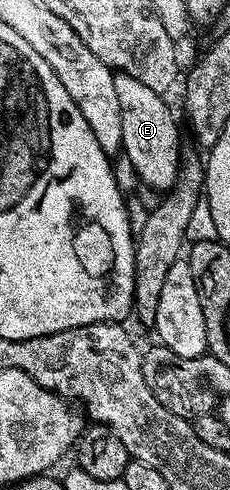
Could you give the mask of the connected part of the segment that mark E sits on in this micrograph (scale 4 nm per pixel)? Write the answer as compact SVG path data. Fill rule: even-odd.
M116 74L117 101L121 105L121 133L123 134L122 154L127 154L129 162L135 166L139 179L156 187L160 193L166 192L175 184L178 177L181 144L179 145L179 127L167 108L160 92L141 85L137 77Z

